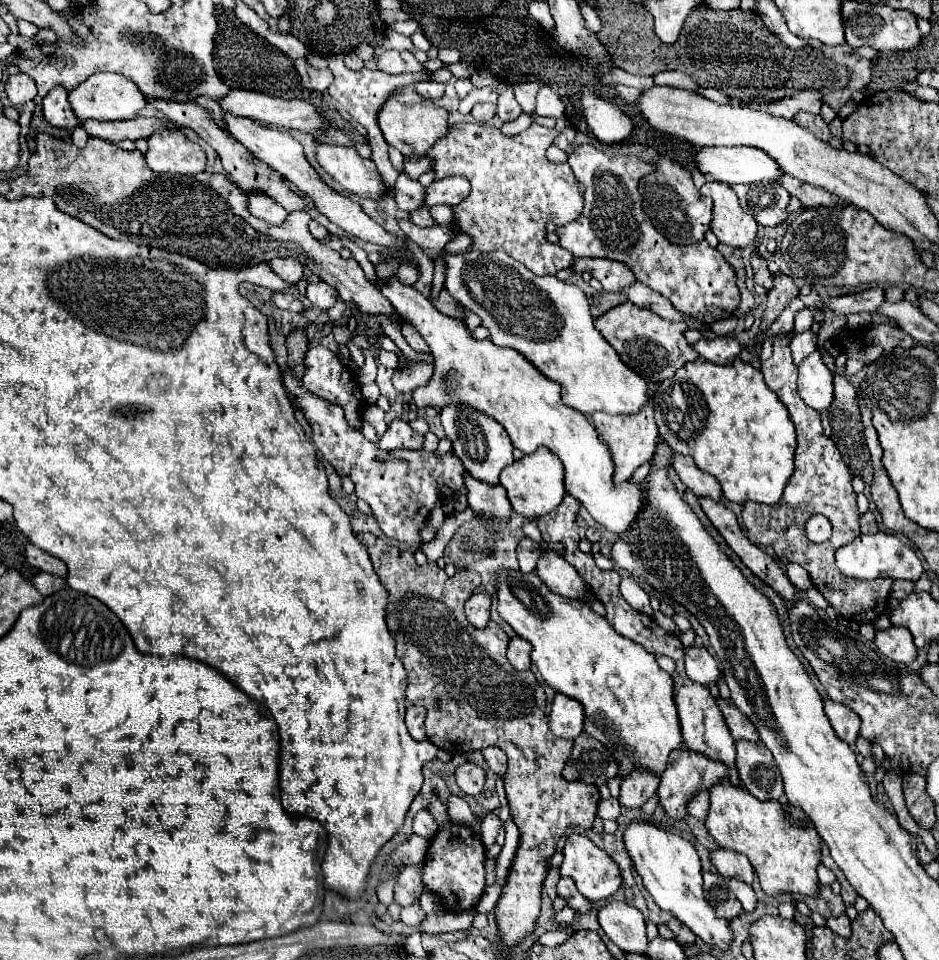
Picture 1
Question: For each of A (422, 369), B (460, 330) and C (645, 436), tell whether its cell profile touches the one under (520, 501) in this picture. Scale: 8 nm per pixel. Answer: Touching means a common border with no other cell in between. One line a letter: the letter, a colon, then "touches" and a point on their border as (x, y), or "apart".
A: apart
B: touches (557, 457)
C: apart

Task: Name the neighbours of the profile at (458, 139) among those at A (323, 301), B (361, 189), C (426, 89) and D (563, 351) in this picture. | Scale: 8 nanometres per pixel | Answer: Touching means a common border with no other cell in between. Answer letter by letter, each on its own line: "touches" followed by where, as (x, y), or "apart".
A: apart
B: apart
C: apart
D: touches (513, 259)

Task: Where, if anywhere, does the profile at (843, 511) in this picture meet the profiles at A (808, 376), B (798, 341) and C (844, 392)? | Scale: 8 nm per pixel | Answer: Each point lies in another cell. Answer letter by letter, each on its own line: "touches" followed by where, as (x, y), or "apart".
A: touches (801, 397)
B: touches (791, 354)
C: touches (841, 456)

